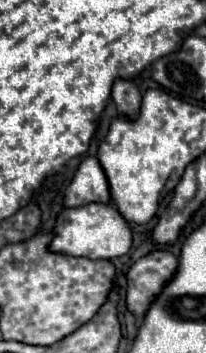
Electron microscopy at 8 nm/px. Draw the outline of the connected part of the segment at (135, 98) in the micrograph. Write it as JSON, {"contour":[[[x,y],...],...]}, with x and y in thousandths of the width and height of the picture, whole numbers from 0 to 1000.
{"contour":[[[573,221],[544,244],[544,278],[553,278],[553,289],[573,300],[573,317],[592,329],[650,334],[670,323],[670,295],[680,295],[689,272],[680,272],[670,244],[641,227]]]}

